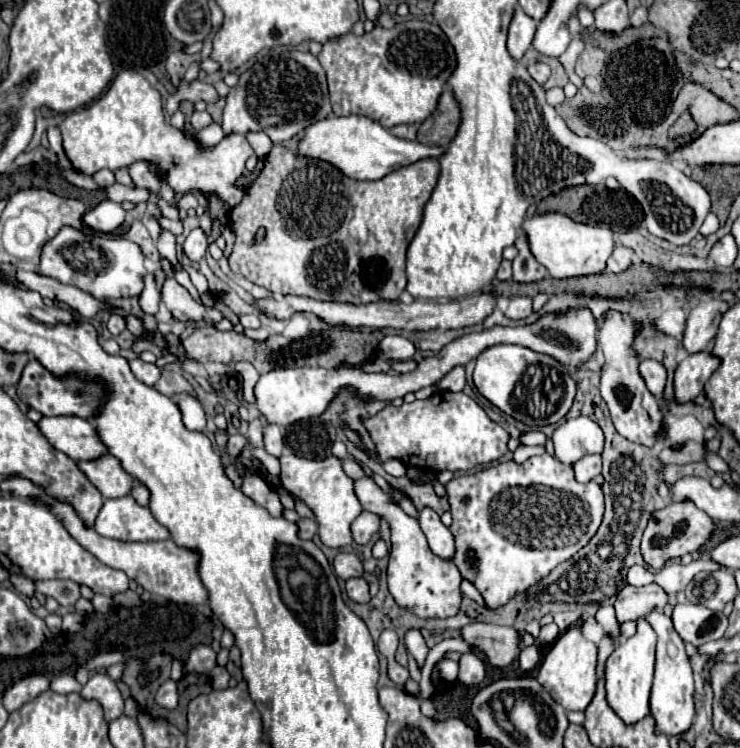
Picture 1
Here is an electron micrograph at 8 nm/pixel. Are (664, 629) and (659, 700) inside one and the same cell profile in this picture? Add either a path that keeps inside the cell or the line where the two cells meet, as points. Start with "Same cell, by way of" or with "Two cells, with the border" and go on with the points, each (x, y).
Same cell, by way of (664, 673)

